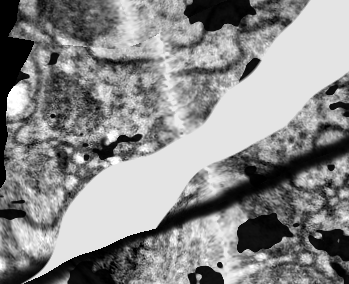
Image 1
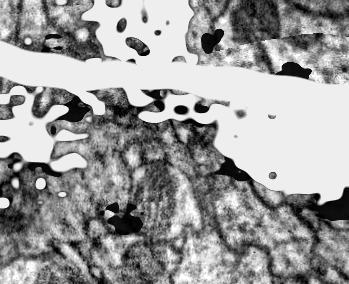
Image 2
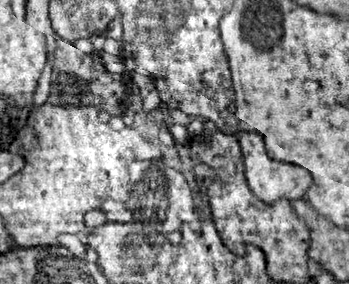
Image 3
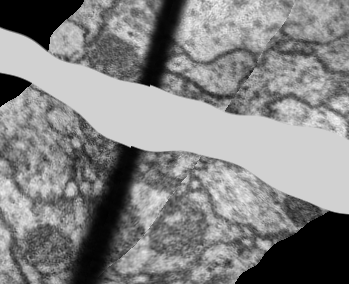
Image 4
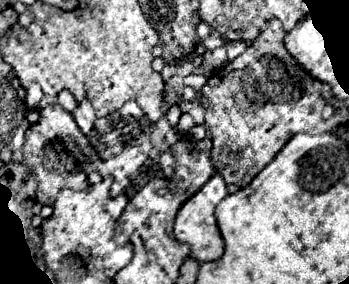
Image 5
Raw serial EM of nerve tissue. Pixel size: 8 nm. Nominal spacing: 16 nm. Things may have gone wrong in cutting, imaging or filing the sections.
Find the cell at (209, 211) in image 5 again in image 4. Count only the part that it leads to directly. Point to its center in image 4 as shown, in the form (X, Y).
(221, 78)

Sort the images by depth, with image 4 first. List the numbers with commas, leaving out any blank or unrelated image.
4, 2, 1, 3, 5

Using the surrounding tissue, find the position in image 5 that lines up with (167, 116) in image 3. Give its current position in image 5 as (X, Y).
(192, 103)

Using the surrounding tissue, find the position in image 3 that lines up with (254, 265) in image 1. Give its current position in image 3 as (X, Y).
(82, 252)

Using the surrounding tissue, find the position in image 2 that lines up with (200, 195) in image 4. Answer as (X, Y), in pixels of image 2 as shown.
(173, 254)

